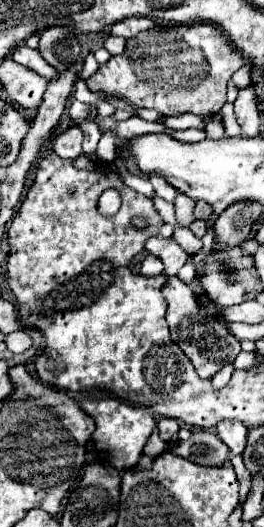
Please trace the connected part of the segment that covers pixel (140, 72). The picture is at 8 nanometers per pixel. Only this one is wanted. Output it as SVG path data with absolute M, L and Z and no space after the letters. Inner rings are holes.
M196 23L196 25L154 25L152 29L140 33L134 39L128 39L122 55L110 57L108 63L100 65L96 75L92 75L86 83L88 89L104 91L108 95L122 97L130 101L134 107L156 109L162 115L182 115L194 113L202 117L210 117L218 113L226 103L226 85L234 71L244 65L242 55L234 49L234 45L224 37L216 25Z

